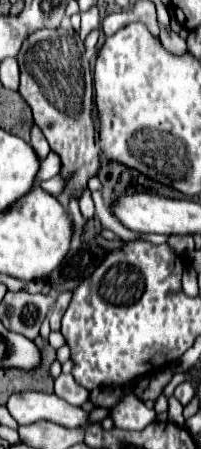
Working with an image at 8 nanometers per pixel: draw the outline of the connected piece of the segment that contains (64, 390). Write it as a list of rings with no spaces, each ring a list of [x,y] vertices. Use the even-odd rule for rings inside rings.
[[[61,374],[57,380],[55,380],[55,394],[59,398],[63,398],[65,402],[73,404],[73,406],[81,406],[87,402],[87,396],[89,392],[85,388],[81,388],[71,374]]]

